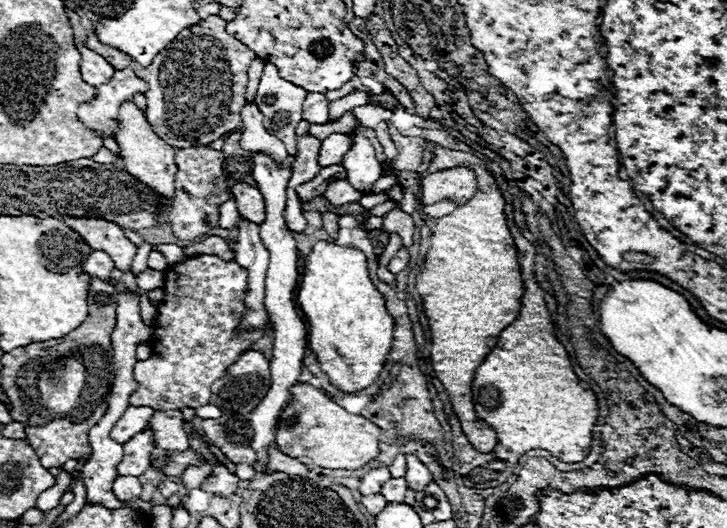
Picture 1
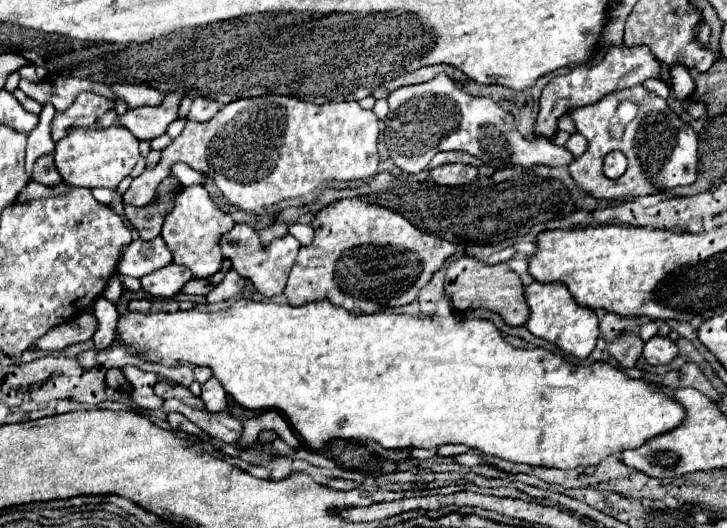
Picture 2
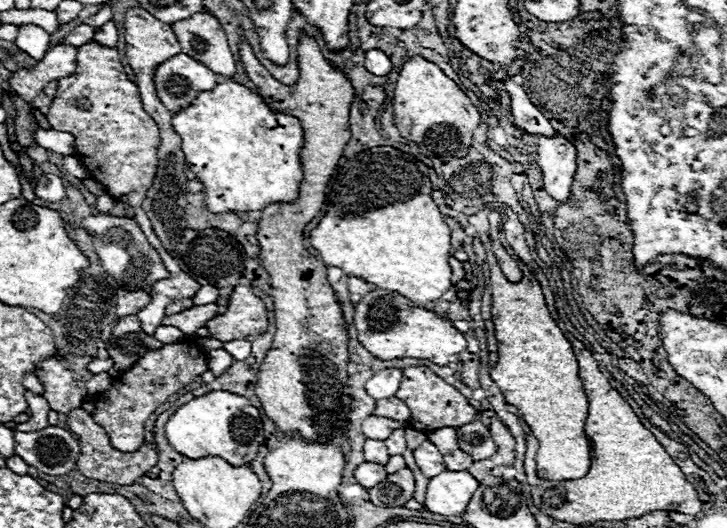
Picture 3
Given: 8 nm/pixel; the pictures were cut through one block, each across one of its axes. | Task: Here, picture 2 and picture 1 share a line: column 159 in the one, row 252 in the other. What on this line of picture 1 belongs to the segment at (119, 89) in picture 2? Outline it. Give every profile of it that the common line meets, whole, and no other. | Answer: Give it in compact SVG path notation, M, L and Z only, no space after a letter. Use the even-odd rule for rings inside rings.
M92 250L92 254L84 260L84 272L88 276L98 276L110 284L110 270L114 268L114 262L104 254L102 250Z

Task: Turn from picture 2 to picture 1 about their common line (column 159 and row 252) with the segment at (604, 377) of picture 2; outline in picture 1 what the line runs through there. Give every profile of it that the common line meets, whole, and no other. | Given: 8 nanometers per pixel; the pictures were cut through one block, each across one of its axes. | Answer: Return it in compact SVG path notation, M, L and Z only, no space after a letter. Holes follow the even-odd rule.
M326 240L316 242L312 254L308 254L302 282L296 288L296 302L308 326L308 348L330 382L346 394L368 388L388 358L394 320L386 310L384 296L368 276L364 252Z

